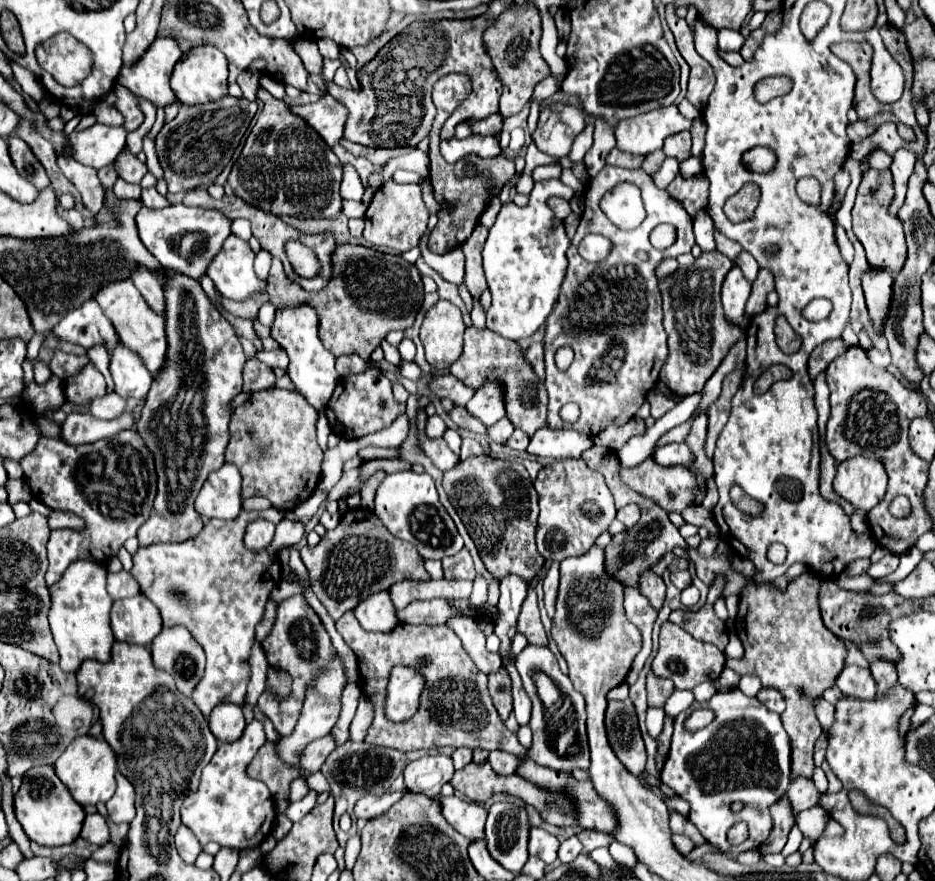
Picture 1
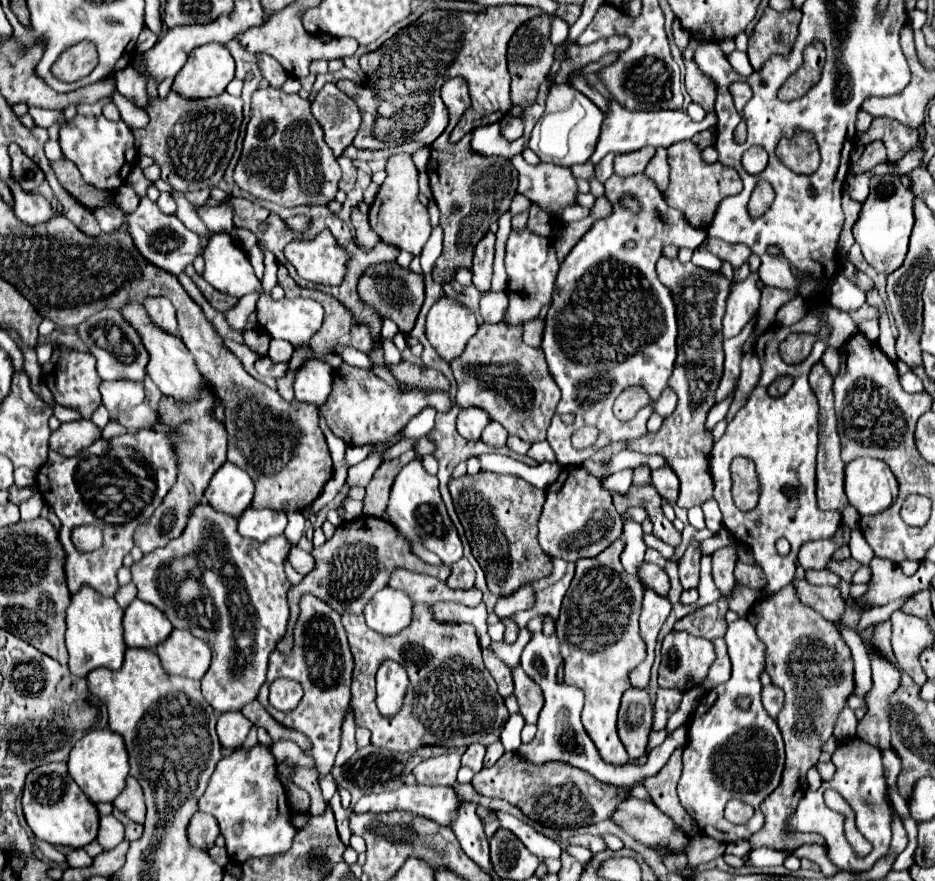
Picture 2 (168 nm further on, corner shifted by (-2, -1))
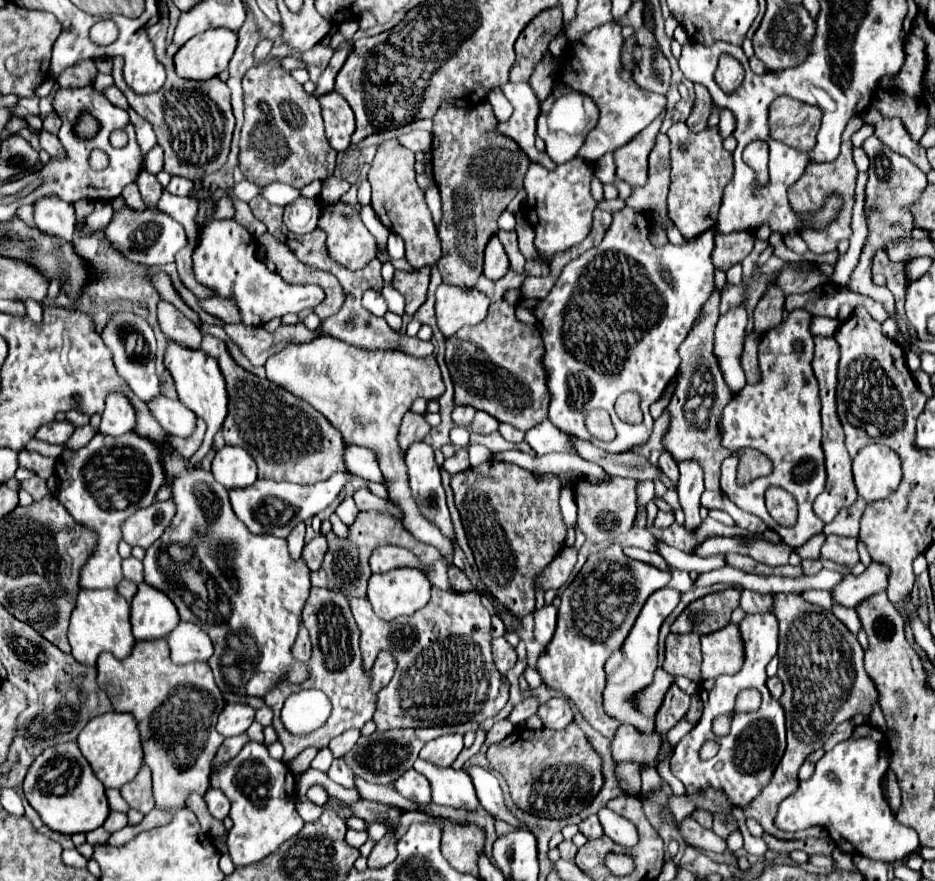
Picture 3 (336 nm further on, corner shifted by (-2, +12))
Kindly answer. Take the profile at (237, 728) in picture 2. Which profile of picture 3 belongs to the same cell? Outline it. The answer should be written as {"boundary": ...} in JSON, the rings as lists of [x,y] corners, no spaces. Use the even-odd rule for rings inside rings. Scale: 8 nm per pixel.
{"boundary":[[[227,703],[223,711],[219,713],[217,731],[223,737],[235,737],[235,735],[245,733],[253,721],[255,721],[253,707],[245,703]]]}

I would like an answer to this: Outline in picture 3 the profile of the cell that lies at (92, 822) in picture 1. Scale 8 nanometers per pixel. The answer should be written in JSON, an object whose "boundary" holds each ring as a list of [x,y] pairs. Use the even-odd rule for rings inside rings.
{"boundary":[[[111,811],[107,821],[103,823],[103,829],[109,831],[109,833],[115,833],[119,829],[123,829],[127,825],[127,815],[125,813],[119,813],[119,811]]]}

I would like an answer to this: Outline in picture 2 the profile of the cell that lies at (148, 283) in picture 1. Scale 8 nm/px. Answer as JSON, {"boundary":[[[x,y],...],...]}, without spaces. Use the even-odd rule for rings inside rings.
{"boundary":[[[149,296],[149,300],[145,300],[143,304],[145,304],[145,310],[147,310],[149,318],[153,320],[153,324],[163,328],[165,332],[177,334],[175,308],[173,308],[173,304],[169,304],[169,300],[165,300],[163,296]]]}

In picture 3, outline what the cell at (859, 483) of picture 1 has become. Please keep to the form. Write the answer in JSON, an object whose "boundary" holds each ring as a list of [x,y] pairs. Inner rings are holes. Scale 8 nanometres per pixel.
{"boundary":[[[867,445],[853,459],[853,477],[865,501],[885,499],[901,481],[899,455],[885,445]]]}

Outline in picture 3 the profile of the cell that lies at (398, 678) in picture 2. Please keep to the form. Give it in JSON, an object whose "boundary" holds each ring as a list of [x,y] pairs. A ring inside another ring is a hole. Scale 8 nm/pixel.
{"boundary":[[[313,587],[311,595],[305,603],[305,609],[303,609],[303,625],[309,629],[311,643],[313,643],[313,655],[309,659],[311,679],[305,681],[303,685],[289,685],[287,681],[283,681],[279,687],[275,687],[273,691],[269,691],[265,695],[265,703],[273,709],[273,727],[279,735],[279,741],[285,747],[285,755],[283,755],[285,763],[295,759],[307,747],[317,747],[317,749],[327,747],[333,737],[341,735],[347,729],[361,729],[373,717],[375,695],[391,681],[391,677],[395,673],[395,665],[397,665],[393,655],[389,655],[387,651],[381,651],[371,667],[371,673],[369,675],[365,673],[361,651],[359,651],[361,631],[353,619],[349,599],[337,591]],[[301,689],[321,689],[329,695],[329,699],[333,703],[333,715],[329,717],[329,721],[319,731],[313,731],[311,735],[305,735],[305,737],[297,737],[297,735],[291,735],[289,731],[285,731],[285,727],[279,719],[285,699],[291,693],[297,693]]]}

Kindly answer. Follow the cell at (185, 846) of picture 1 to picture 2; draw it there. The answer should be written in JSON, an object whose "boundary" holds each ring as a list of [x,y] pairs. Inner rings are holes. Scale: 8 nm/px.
{"boundary":[[[197,812],[191,822],[189,822],[189,844],[193,844],[193,848],[201,848],[201,850],[209,850],[215,842],[215,838],[219,836],[219,828],[213,816],[201,814]]]}

